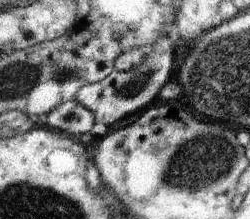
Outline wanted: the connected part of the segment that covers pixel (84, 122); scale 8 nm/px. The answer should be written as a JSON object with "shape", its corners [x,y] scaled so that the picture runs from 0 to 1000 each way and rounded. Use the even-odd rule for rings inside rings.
{"shape":[[[284,452],[268,470],[236,475],[236,489],[184,530],[164,530],[156,571],[352,644],[356,598],[380,571],[380,553],[364,507]]]}

